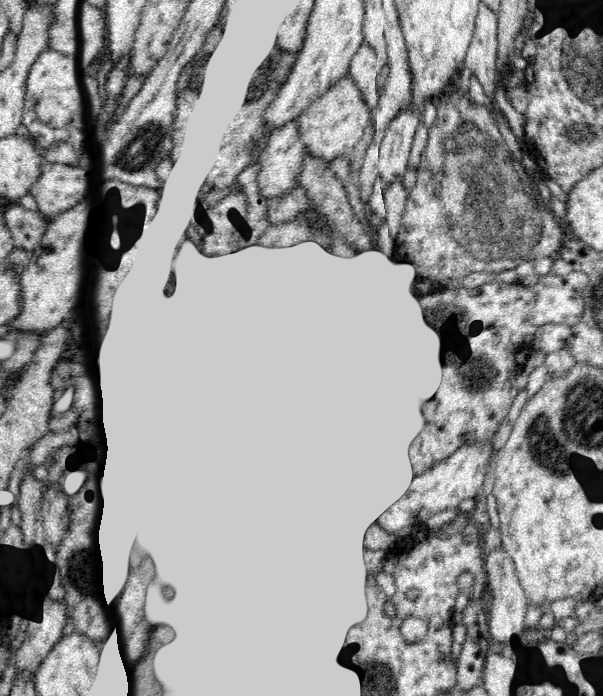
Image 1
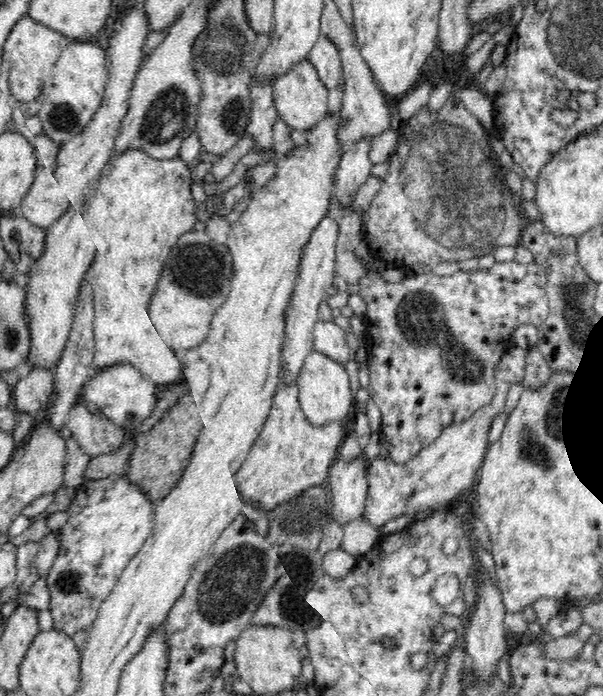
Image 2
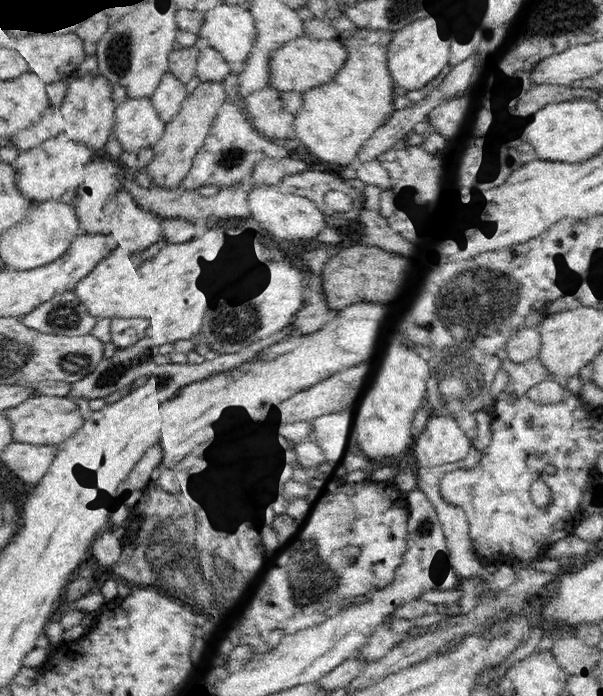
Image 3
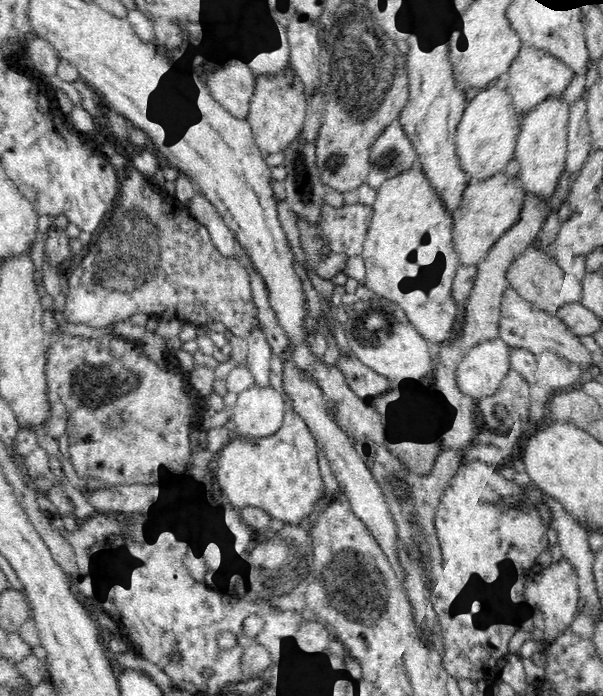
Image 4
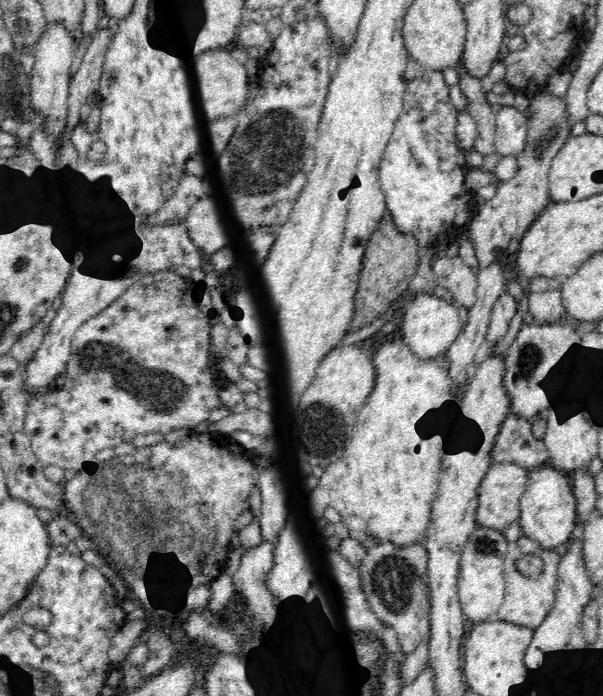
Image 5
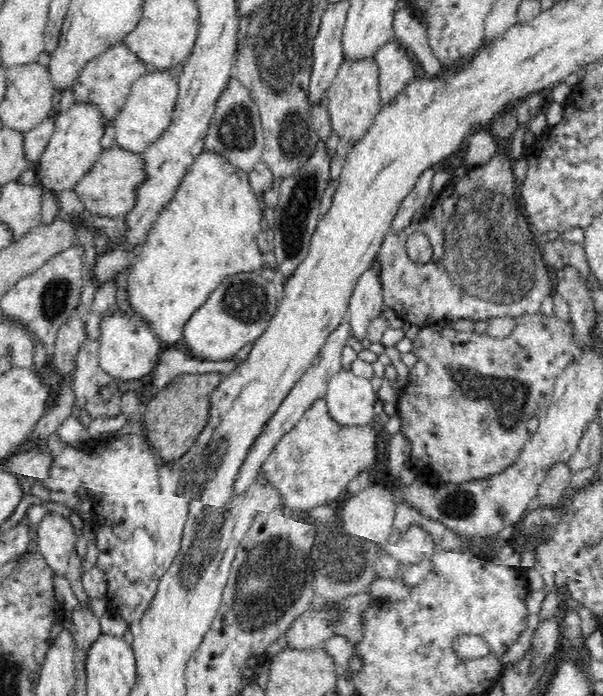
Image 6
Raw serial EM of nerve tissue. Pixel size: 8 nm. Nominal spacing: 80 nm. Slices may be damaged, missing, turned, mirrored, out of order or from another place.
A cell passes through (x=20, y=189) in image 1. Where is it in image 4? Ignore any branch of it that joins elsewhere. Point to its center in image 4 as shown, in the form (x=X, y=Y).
(x=542, y=139)

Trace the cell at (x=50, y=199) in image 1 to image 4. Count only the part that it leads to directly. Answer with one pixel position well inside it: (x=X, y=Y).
(x=484, y=212)

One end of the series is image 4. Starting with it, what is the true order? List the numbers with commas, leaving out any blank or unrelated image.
4, 3, 6, 5, 2, 1

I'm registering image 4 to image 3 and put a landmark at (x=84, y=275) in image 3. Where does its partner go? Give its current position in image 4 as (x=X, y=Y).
(x=432, y=186)

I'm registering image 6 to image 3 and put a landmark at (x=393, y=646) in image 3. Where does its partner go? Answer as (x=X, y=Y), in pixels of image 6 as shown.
(x=582, y=477)

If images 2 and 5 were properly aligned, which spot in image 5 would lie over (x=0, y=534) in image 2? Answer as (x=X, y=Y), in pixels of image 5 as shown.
(x=521, y=160)

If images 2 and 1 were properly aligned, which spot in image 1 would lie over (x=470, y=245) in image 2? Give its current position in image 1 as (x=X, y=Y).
(x=508, y=258)

